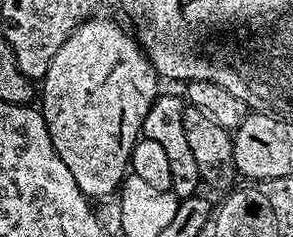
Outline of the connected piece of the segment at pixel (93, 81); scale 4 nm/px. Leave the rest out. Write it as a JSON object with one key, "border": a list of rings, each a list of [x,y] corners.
{"border":[[[96,16],[87,19],[71,33],[71,38],[65,40],[65,44],[61,44],[61,48],[57,48],[57,56],[53,56],[53,60],[49,64],[49,72],[41,79],[41,98],[43,94],[43,106],[41,105],[41,113],[45,124],[49,128],[49,140],[53,140],[53,148],[57,152],[57,156],[61,156],[61,160],[65,160],[65,168],[69,168],[69,172],[73,172],[73,180],[77,180],[77,188],[81,188],[81,192],[88,200],[107,200],[112,197],[120,189],[123,179],[129,173],[131,164],[131,153],[134,151],[135,143],[140,140],[143,132],[143,121],[149,112],[151,105],[155,103],[155,99],[160,97],[161,79],[155,73],[151,62],[142,46],[130,33],[127,34],[115,22],[110,22],[104,16]]]}

